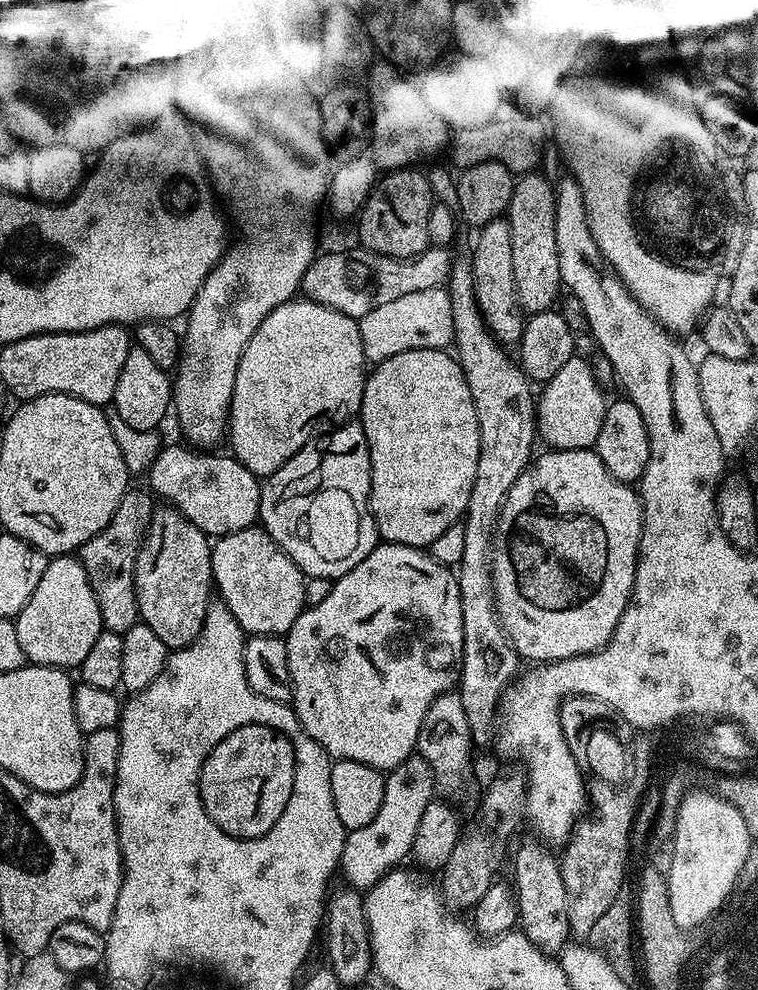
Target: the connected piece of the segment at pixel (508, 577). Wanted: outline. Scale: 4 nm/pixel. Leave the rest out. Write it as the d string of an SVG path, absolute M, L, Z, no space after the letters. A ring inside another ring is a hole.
M591 448L582 450L544 450L537 455L524 469L523 474L510 486L510 494L502 506L502 514L496 523L496 535L492 538L492 589L496 595L496 612L500 615L500 624L508 635L508 642L516 651L517 657L524 656L528 662L547 662L550 660L565 660L582 654L598 651L614 634L618 622L632 597L636 559L640 553L640 535L642 534L642 518L644 511L640 505L640 493L631 484L623 484L616 480L606 466L602 466L602 458Z

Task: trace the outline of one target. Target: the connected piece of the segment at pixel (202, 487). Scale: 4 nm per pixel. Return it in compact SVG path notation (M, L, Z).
M180 444L161 447L160 453L147 470L147 487L159 499L160 496L164 499L161 501L179 508L186 519L194 522L194 526L198 526L198 530L210 538L253 527L260 518L262 484L257 476L246 470L246 466L242 466L242 462L238 462L231 454L212 456L216 454L208 450L193 450Z

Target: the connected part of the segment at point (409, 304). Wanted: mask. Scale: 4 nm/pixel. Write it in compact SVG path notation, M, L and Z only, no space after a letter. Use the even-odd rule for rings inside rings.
M444 286L415 291L395 299L394 302L383 303L361 317L358 323L364 359L372 366L381 364L386 358L394 358L394 354L406 354L406 350L447 349L454 334L450 298L447 287Z

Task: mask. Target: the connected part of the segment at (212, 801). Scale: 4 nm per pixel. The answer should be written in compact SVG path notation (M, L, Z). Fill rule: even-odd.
M247 724L231 731L216 744L207 756L199 776L199 792L203 808L212 822L224 833L243 840L264 836L281 817L293 793L294 770L293 744L289 737L276 728L265 724Z

